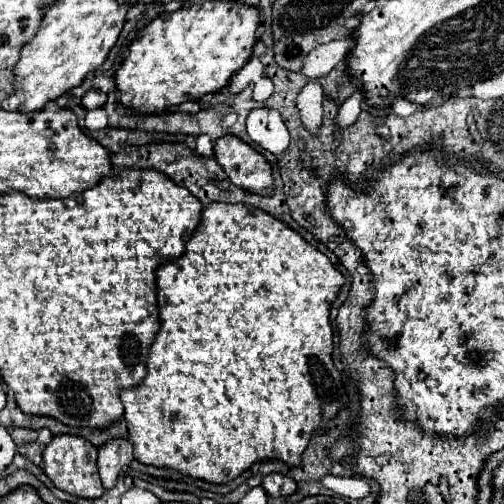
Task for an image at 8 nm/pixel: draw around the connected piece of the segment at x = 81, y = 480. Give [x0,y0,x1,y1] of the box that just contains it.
[43,434,105,498]

